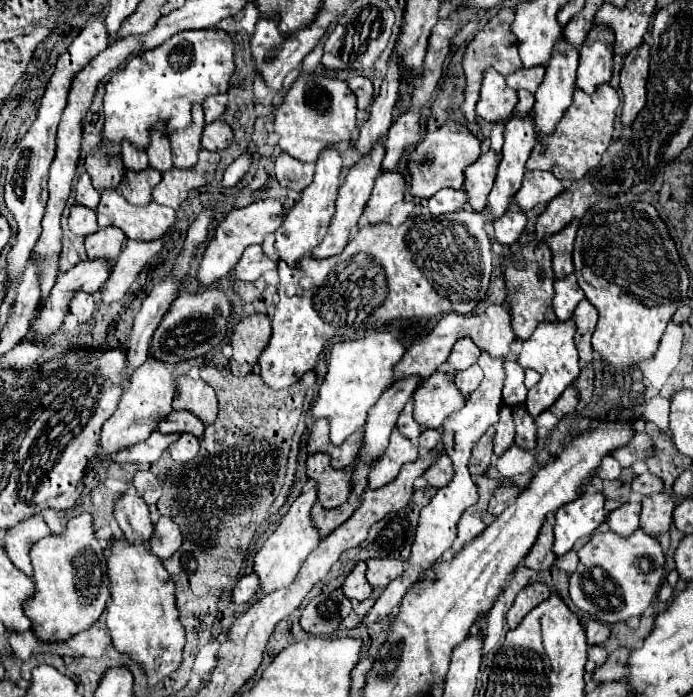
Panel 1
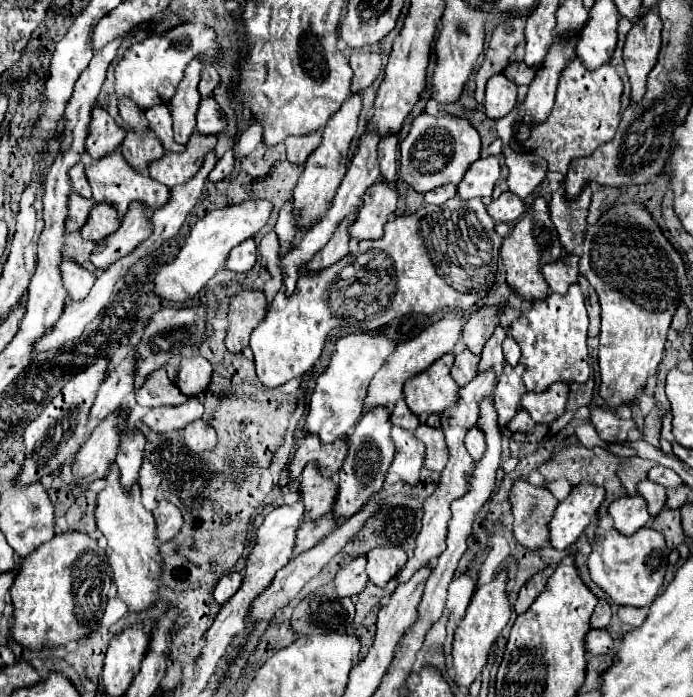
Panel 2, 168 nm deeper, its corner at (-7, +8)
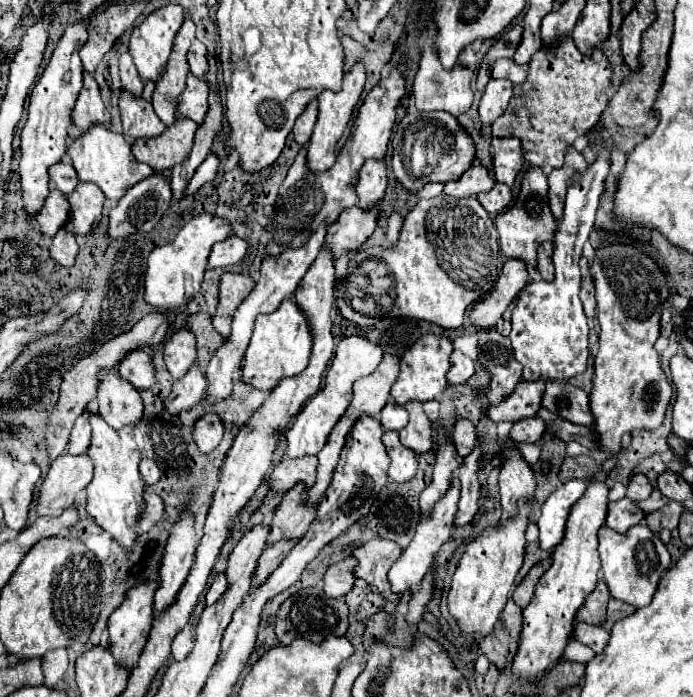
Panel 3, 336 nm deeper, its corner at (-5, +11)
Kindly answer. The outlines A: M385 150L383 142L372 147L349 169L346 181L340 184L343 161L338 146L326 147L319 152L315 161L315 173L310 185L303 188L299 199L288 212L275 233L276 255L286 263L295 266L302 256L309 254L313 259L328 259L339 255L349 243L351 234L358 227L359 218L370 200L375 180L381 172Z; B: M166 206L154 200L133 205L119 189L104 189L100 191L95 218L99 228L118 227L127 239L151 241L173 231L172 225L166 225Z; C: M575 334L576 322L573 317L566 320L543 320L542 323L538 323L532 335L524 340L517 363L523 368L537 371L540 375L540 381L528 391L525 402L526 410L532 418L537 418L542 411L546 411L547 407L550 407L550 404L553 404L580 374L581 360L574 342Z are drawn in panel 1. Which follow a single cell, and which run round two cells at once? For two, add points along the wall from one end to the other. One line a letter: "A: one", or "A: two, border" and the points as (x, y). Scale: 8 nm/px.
A: two, border (341, 185), (338, 188), (334, 212), (330, 217), (325, 234), (311, 250), (310, 254)
B: one
C: one

